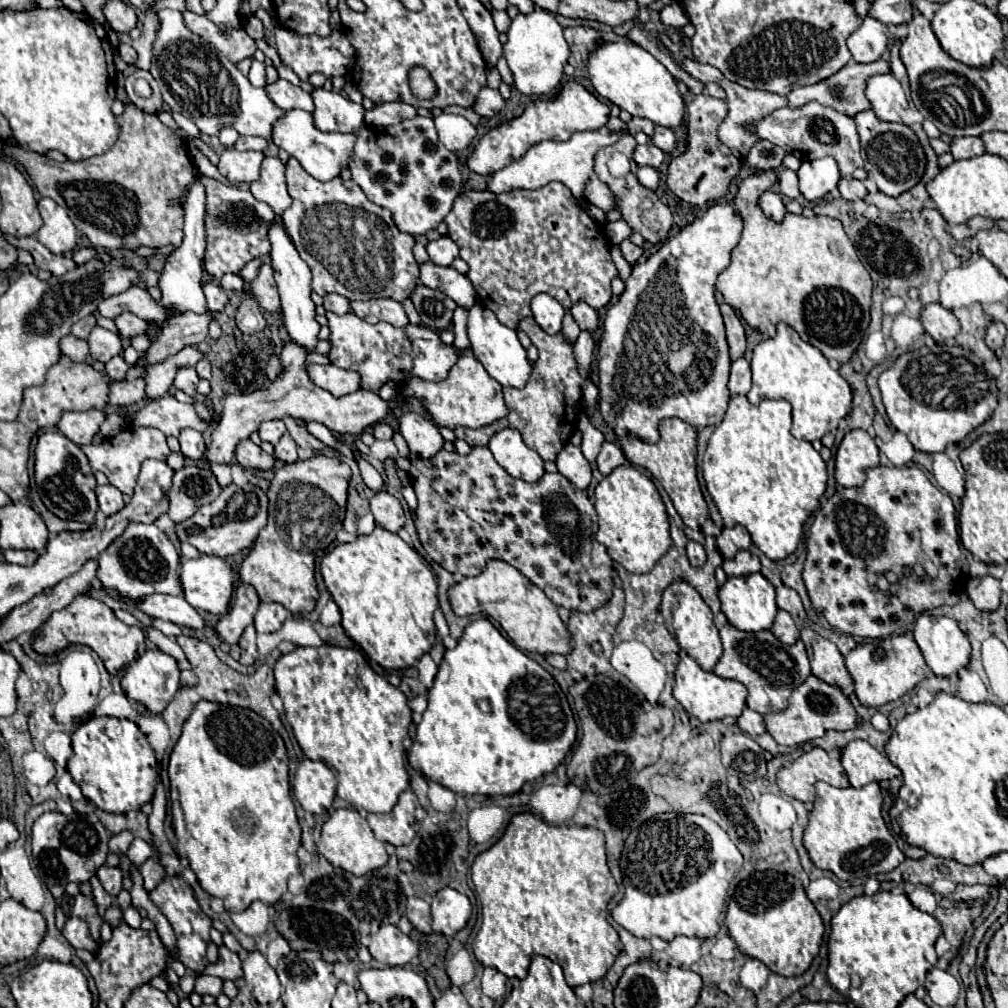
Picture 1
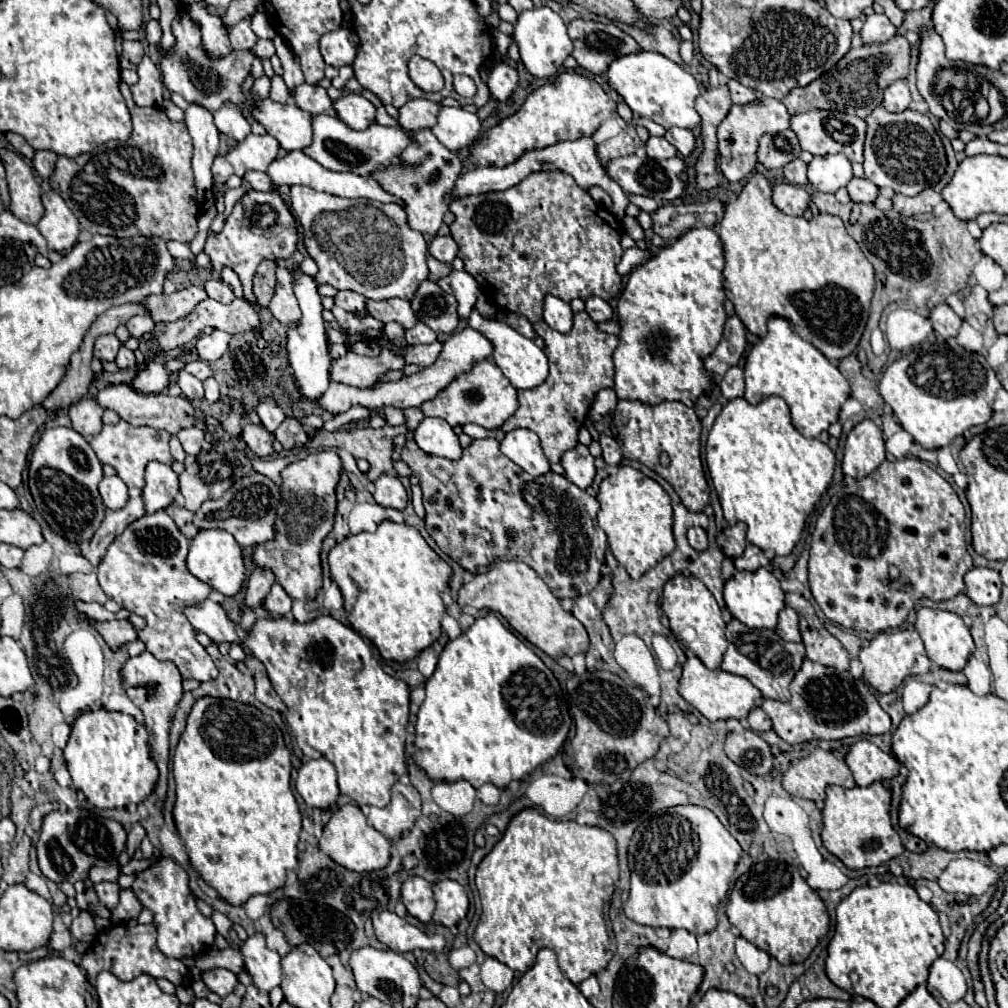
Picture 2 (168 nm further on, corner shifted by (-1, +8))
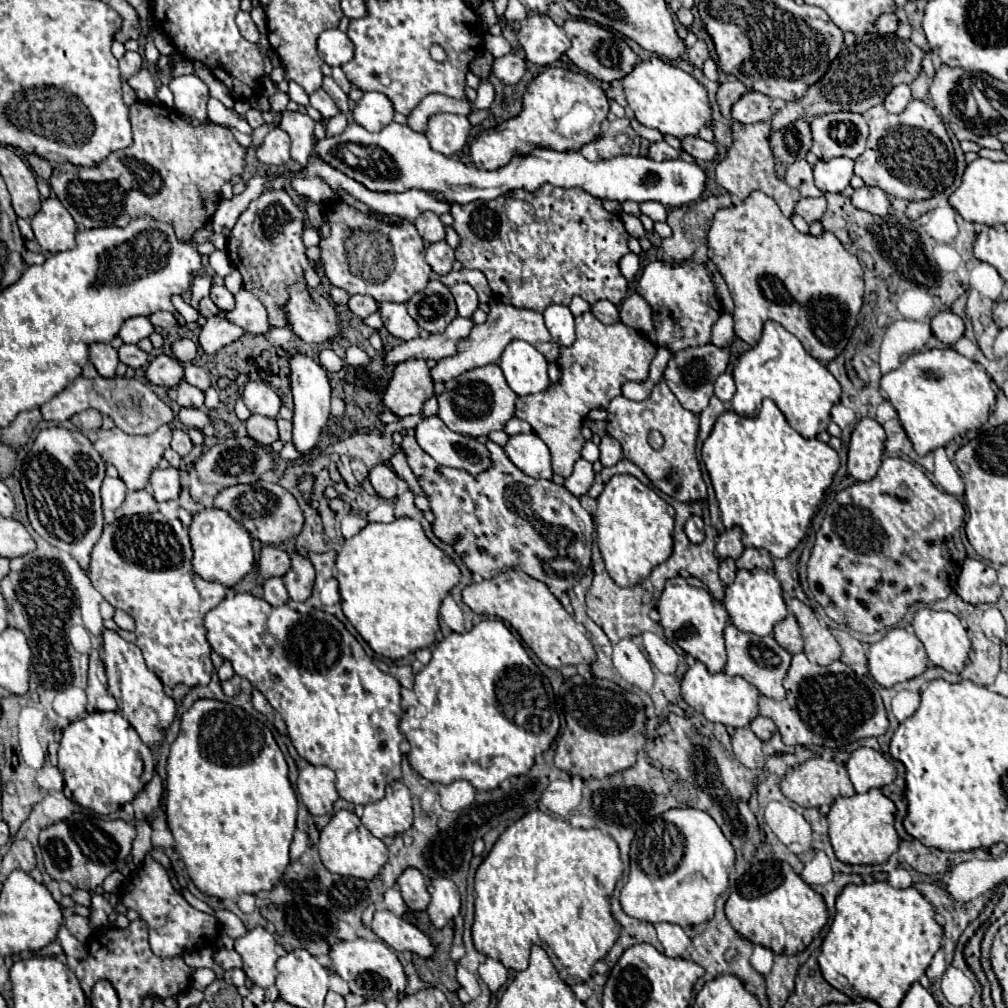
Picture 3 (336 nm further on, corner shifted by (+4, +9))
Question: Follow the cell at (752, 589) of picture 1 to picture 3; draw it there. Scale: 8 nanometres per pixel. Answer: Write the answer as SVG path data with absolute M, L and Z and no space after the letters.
M738 570L736 580L726 586L724 606L732 624L738 630L756 636L770 636L774 626L788 616L780 582L766 570Z

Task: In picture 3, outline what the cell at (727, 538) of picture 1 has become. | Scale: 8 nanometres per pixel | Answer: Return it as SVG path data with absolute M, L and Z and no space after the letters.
M734 526L734 528L726 530L716 542L716 556L720 560L724 560L724 558L734 558L736 560L744 552L744 546L742 546L740 538L742 538L742 528L740 526Z

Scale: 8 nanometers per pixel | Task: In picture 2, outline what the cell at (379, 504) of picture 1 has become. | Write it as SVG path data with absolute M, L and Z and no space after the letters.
M385 473L373 483L373 497L381 507L389 507L397 511L403 511L409 501L405 487L393 473Z

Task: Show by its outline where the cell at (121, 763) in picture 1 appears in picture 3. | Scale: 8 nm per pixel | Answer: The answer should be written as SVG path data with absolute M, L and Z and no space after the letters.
M92 712L64 728L58 770L64 776L64 786L80 806L96 814L110 814L142 792L154 774L154 756L132 724L118 712Z

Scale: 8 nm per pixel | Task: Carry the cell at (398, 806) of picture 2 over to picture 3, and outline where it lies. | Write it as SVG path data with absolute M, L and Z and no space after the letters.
M392 782L380 802L366 804L362 824L376 836L396 836L412 826L414 810L410 790L402 782Z

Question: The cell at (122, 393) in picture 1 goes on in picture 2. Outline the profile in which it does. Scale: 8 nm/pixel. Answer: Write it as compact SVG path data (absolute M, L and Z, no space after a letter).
M151 361L139 375L133 379L131 387L139 393L161 393L169 385L169 375L161 361Z

